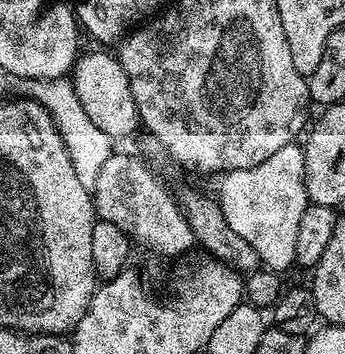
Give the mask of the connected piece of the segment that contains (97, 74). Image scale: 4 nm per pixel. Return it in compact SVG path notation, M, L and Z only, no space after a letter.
M81 53L70 71L70 81L90 120L102 133L107 134L109 139L128 138L135 132L136 126L138 130L132 84L124 69L120 67L119 57Z

